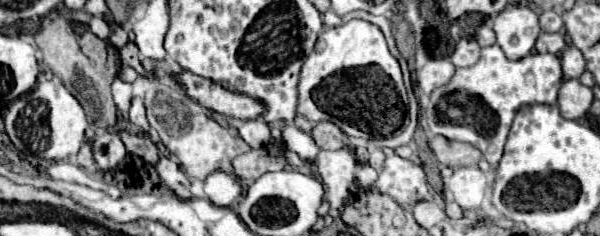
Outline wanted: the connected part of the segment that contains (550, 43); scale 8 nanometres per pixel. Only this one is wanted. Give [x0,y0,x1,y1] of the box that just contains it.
[536,34,566,54]

